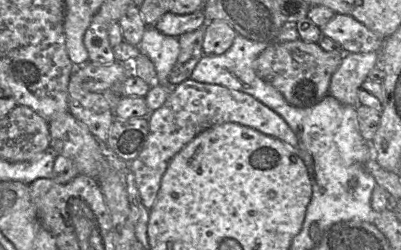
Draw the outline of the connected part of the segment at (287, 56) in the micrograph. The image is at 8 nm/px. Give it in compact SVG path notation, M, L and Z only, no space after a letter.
M300 39L272 42L256 57L253 69L260 79L276 88L290 105L309 108L328 96L331 77L338 69L342 57L343 54L324 51L318 43Z

